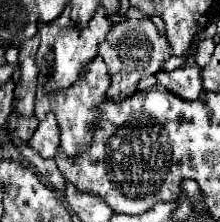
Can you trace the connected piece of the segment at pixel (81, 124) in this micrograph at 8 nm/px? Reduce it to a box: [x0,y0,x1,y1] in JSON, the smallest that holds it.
[34,56,111,156]

